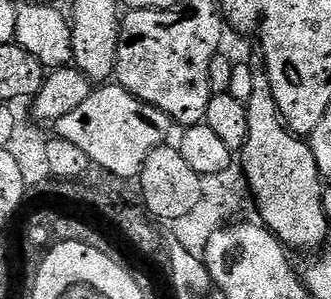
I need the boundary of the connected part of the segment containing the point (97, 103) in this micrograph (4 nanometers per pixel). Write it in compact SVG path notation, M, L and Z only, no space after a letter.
M103 85L106 85L103 89L95 88L88 99L84 99L84 103L76 107L76 111L68 111L68 115L56 122L57 136L80 147L80 151L88 155L91 166L117 177L137 178L148 155L152 155L152 151L171 140L169 137L172 122L168 115L164 115L164 111L145 105L121 85Z

